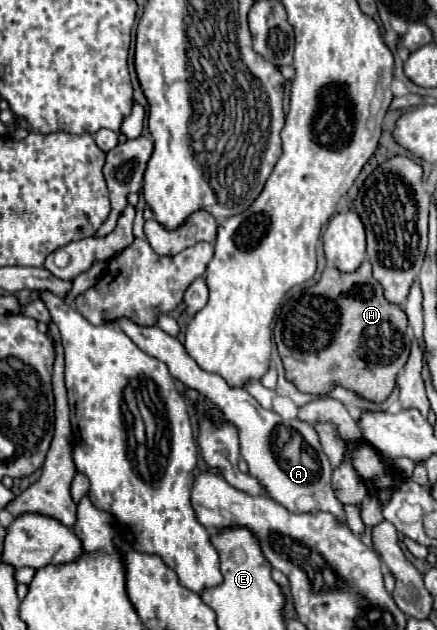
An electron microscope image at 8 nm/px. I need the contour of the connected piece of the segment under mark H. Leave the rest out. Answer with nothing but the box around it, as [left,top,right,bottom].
[275,260,411,402]

